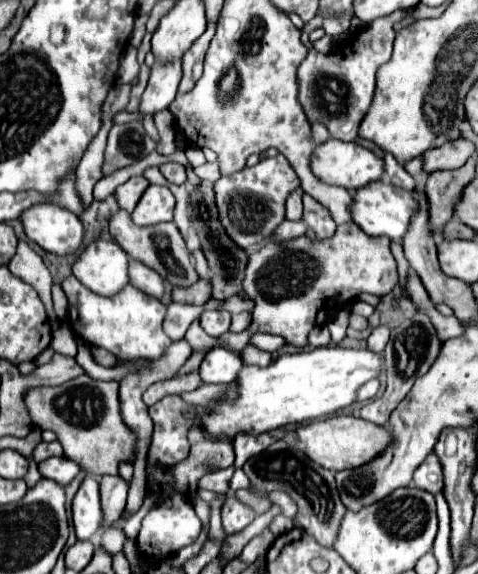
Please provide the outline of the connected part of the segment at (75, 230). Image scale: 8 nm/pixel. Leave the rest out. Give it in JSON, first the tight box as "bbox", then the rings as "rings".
{"bbox":[19,204,83,256],"rings":[[[35,204],[27,208],[19,220],[27,238],[37,242],[47,252],[65,256],[73,254],[81,246],[83,226],[79,216],[73,216],[73,212],[57,204]]]}

